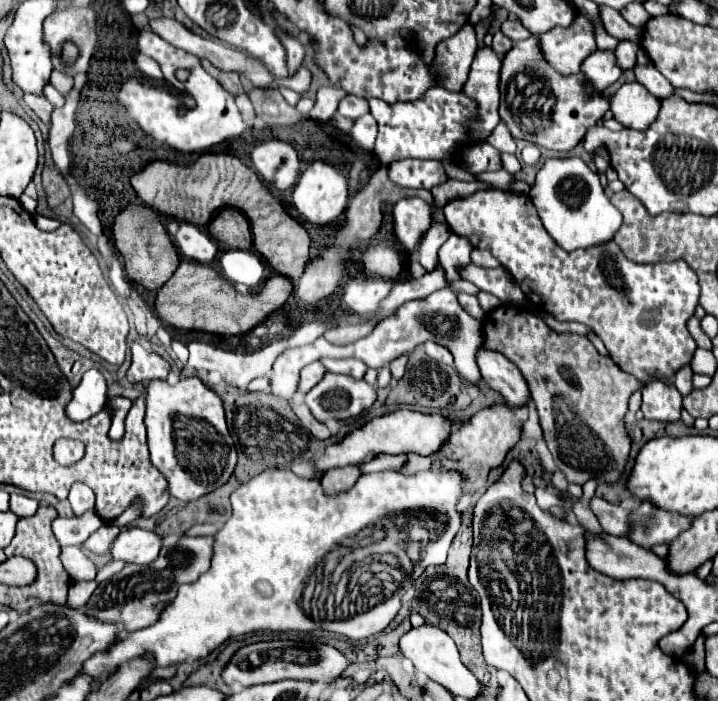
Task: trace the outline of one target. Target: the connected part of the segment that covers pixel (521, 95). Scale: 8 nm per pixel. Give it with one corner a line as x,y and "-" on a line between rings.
530,35
530,39
514,43
514,47
502,57
500,119
506,121
514,139
524,139
552,151
570,151
582,141
588,127
596,125
608,109
610,109
610,97
606,97
602,91
592,91
592,87
584,83
584,75
580,73
560,75
548,65
548,61
540,55
540,39
536,35

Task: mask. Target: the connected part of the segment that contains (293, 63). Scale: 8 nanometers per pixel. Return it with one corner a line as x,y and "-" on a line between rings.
276,27
278,35
280,35
280,41
288,53
286,61
288,61
288,71
290,73
296,73
296,69
300,67
302,63
302,57
304,57
304,45
300,43
300,39
296,39
294,35
288,35
282,27

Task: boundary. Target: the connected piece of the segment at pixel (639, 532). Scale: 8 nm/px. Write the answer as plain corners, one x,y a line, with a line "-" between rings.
640,503
640,507
630,515
630,525
630,539
638,545
652,547
658,543
670,543
676,535
688,529
690,519
682,515
672,515
668,511
658,511
648,503

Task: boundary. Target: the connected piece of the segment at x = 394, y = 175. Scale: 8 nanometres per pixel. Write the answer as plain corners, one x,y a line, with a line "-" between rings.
408,159
390,165
390,179
408,189
432,189
438,183
446,183
448,175
440,161
422,161
422,159

